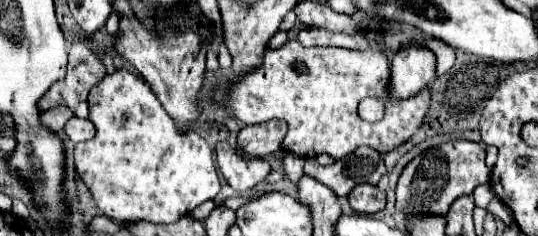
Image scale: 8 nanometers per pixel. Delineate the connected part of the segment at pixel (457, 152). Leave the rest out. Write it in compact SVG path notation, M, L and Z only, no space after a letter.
M448 141L426 149L410 161L400 175L396 187L396 211L404 215L446 215L458 197L470 195L478 185L490 181L490 169L484 165L484 157L486 151L482 145L470 141Z

